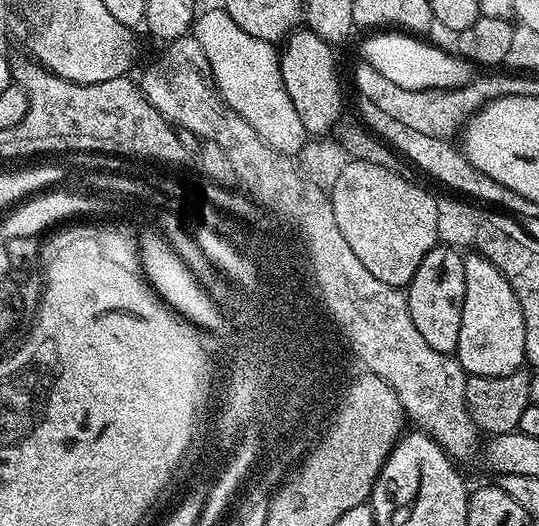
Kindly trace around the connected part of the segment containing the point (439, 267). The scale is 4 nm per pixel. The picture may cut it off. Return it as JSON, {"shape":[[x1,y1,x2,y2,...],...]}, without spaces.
{"shape":[[437,244,434,249,423,255,423,263,415,271,407,286,411,319,435,347,435,351,456,354,459,343,459,327,463,323,463,299,465,298,465,257,460,248]]}

